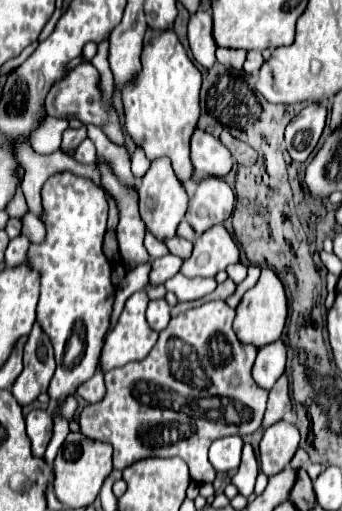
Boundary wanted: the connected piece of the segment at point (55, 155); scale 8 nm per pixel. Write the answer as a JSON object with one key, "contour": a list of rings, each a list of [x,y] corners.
{"contour":[[[26,142],[16,144],[16,154],[20,164],[26,168],[24,180],[22,180],[22,192],[26,196],[28,208],[30,208],[30,218],[42,214],[42,198],[40,190],[44,186],[44,180],[50,178],[50,174],[68,170],[76,176],[88,176],[98,182],[98,174],[92,168],[92,164],[80,164],[74,158],[62,154],[62,152],[52,152],[52,154],[38,154],[34,152]]]}

